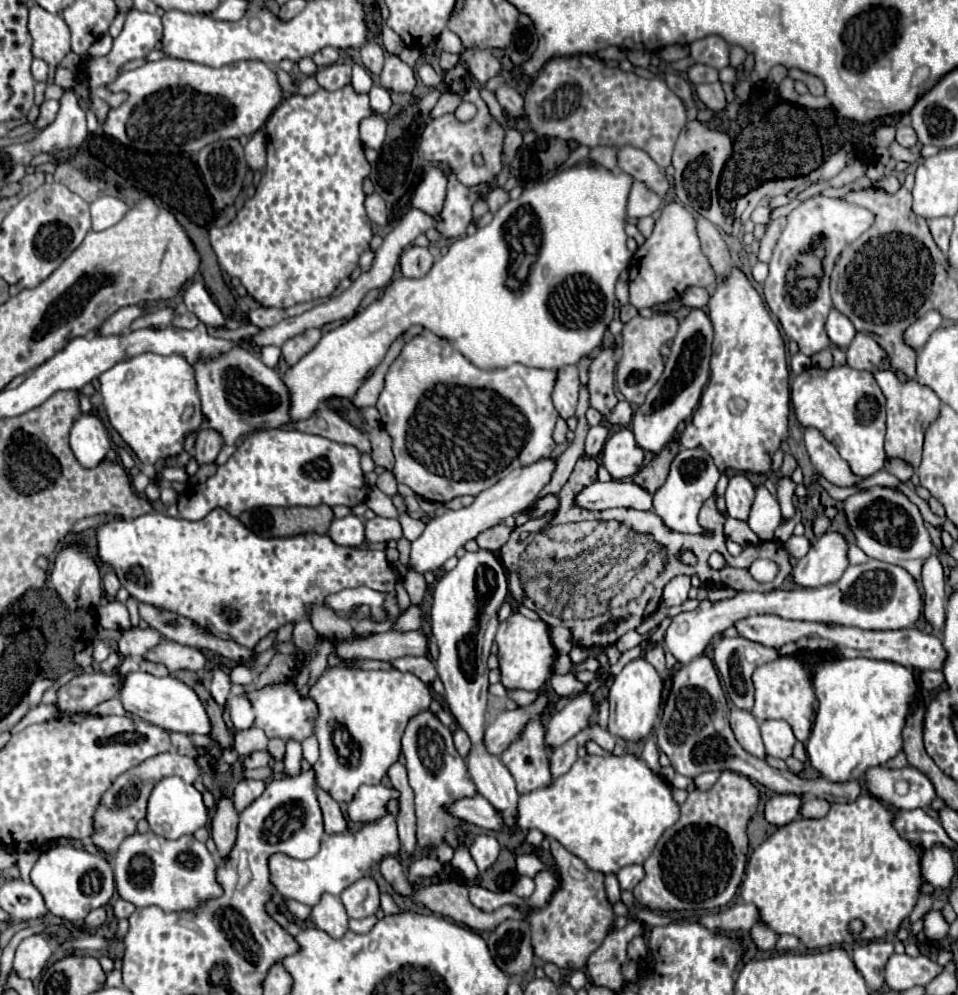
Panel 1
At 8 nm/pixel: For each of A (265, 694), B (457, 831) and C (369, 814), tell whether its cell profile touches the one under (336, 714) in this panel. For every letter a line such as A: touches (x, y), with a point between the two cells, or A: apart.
A: touches (317, 712)
B: touches (406, 725)
C: touches (362, 785)

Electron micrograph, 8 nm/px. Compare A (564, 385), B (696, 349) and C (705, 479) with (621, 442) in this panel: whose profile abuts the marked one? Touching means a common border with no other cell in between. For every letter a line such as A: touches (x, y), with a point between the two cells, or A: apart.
A: apart
B: touches (635, 439)
C: apart

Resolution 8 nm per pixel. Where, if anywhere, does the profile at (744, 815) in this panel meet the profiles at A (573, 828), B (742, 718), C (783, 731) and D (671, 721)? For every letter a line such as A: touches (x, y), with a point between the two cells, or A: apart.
A: touches (663, 833)
B: apart
C: apart
D: touches (740, 774)

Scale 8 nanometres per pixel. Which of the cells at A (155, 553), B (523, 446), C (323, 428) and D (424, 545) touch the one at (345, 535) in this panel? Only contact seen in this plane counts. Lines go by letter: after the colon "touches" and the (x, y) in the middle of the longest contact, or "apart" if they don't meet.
A: touches (343, 545)
B: apart
C: apart
D: apart

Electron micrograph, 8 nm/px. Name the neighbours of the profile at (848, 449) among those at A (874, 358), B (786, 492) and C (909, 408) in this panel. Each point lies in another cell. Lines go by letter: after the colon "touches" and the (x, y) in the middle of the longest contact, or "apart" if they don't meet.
A: touches (858, 369)
B: apart
C: touches (885, 411)

